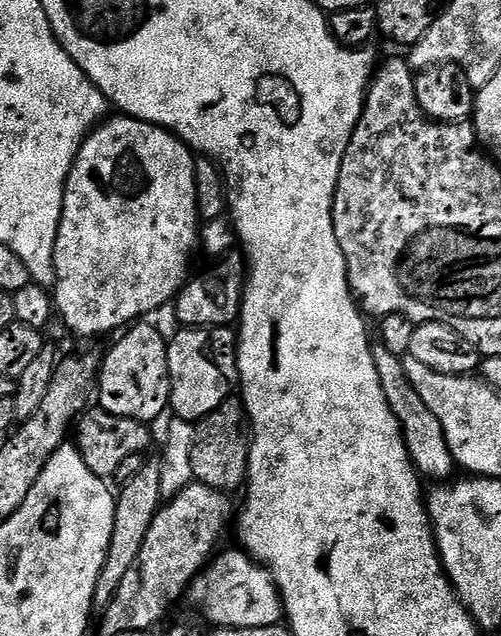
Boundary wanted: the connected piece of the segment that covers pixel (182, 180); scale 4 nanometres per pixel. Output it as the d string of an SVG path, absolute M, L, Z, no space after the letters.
M125 115L111 116L103 120L82 142L80 151L74 160L74 166L66 180L64 191L64 207L60 227L56 235L54 258L56 259L56 281L52 290L54 307L57 316L78 337L102 337L105 333L117 334L125 330L131 323L137 322L145 313L154 313L171 304L191 276L190 260L194 257L194 249L200 245L200 218L198 216L198 200L196 199L196 175L194 174L195 154L189 145L175 137L161 125L153 125L147 121L138 121L135 117Z

